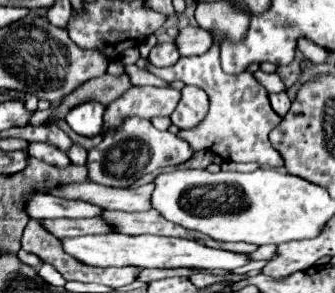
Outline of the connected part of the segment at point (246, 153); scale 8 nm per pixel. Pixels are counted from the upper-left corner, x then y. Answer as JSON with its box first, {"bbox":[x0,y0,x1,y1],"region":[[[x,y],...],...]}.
{"bbox":[146,47,282,167],"region":[[[212,47],[198,57],[180,57],[172,67],[158,68],[147,61],[146,68],[155,76],[171,83],[184,81],[186,85],[202,87],[210,97],[208,117],[194,129],[180,131],[178,137],[186,139],[194,151],[212,149],[224,161],[254,161],[262,167],[282,167],[280,153],[270,145],[268,133],[280,123],[280,117],[272,111],[266,89],[252,77],[252,73],[228,75],[220,67],[220,47]]]}

